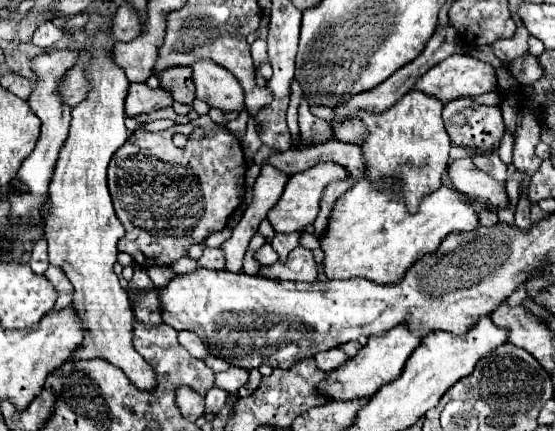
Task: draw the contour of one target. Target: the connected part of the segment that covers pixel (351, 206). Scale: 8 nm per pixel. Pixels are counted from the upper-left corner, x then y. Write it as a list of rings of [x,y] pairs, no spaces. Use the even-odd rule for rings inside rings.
[[[362,178],[336,200],[328,228],[320,236],[324,274],[328,280],[368,278],[384,286],[400,282],[402,274],[424,254],[436,252],[450,232],[474,230],[478,226],[478,208],[486,206],[476,198],[462,202],[452,188],[442,186],[430,194],[430,198],[422,200],[418,214],[410,214],[394,192],[378,192],[372,188],[370,180]]]

